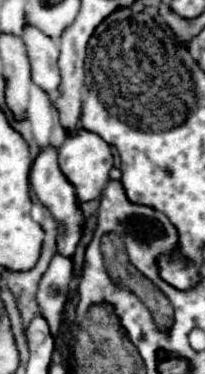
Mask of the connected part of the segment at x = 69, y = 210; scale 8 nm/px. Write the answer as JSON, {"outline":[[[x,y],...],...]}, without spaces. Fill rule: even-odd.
{"outline":[[[44,147],[40,149],[38,157],[34,159],[32,163],[32,169],[30,169],[30,185],[36,193],[36,197],[48,207],[48,211],[54,215],[56,221],[64,223],[64,237],[60,237],[58,241],[58,253],[60,255],[66,255],[66,257],[72,257],[74,251],[76,251],[76,245],[82,237],[82,225],[84,225],[84,217],[78,209],[78,203],[76,203],[76,193],[74,193],[74,187],[68,183],[68,179],[62,175],[60,167],[58,167],[58,149],[56,147]]]}

